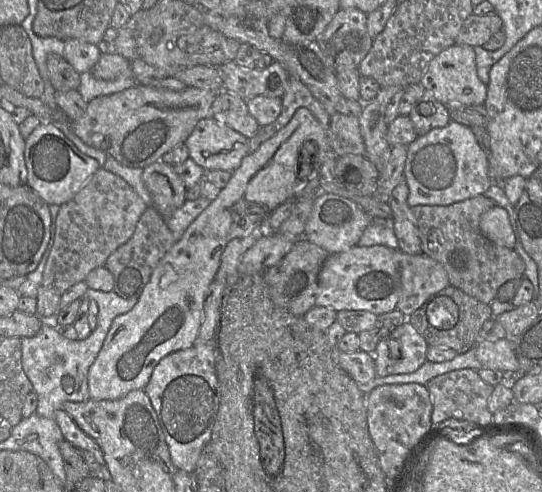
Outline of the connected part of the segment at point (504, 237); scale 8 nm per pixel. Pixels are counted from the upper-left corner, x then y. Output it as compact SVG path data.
M496 205L480 218L480 230L482 234L493 243L513 249L516 243L509 215L507 211Z

